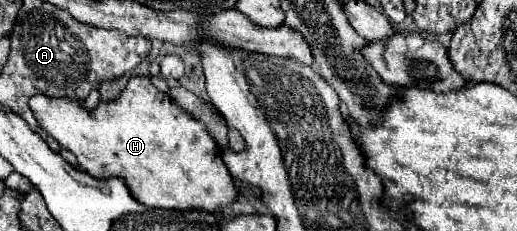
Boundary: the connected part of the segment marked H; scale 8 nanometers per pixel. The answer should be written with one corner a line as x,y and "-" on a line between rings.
132,77
120,99
112,103
98,103
98,107
90,113
82,107
82,103
68,103
68,99
44,99
44,95
34,95
30,99
30,107
32,111
36,111
36,119
40,119
40,125
62,147
70,149
76,155
82,171
96,179
124,179
132,197
146,207
178,211
202,209
218,213
238,199
238,187
222,161
216,141
208,135
208,129
188,111
172,103
166,93
158,91
148,77

